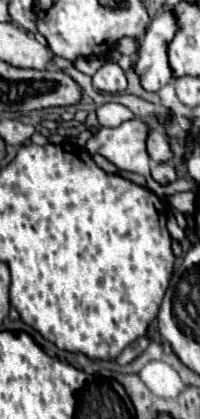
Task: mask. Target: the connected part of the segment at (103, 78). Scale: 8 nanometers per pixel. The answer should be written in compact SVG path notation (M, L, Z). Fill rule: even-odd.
M107 62L93 74L93 86L101 92L121 94L127 88L127 78L125 78L125 72L121 70L119 64Z

